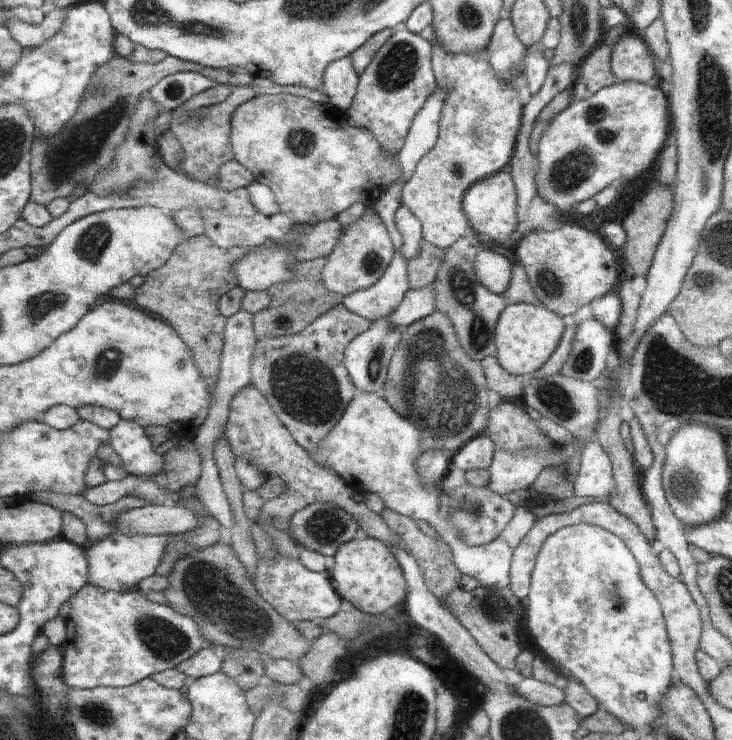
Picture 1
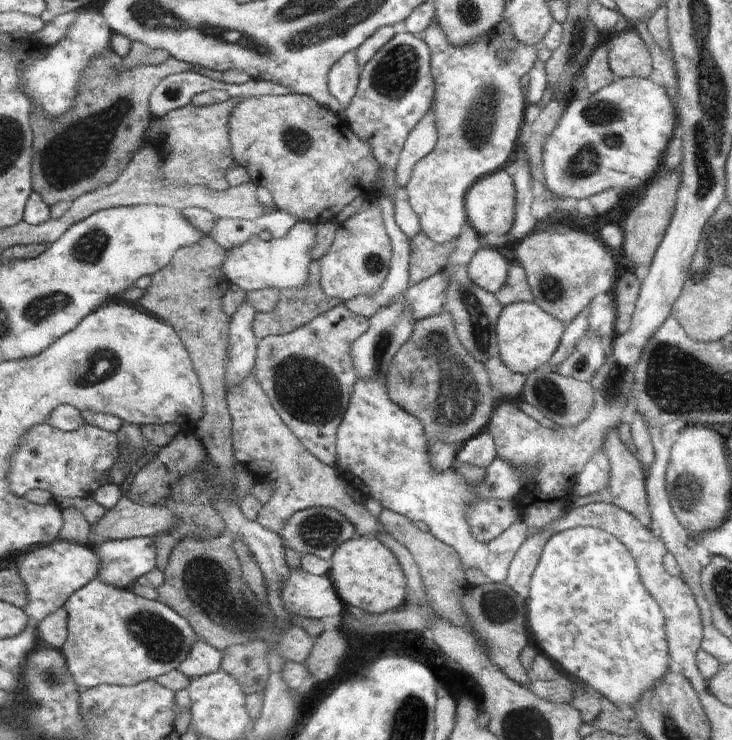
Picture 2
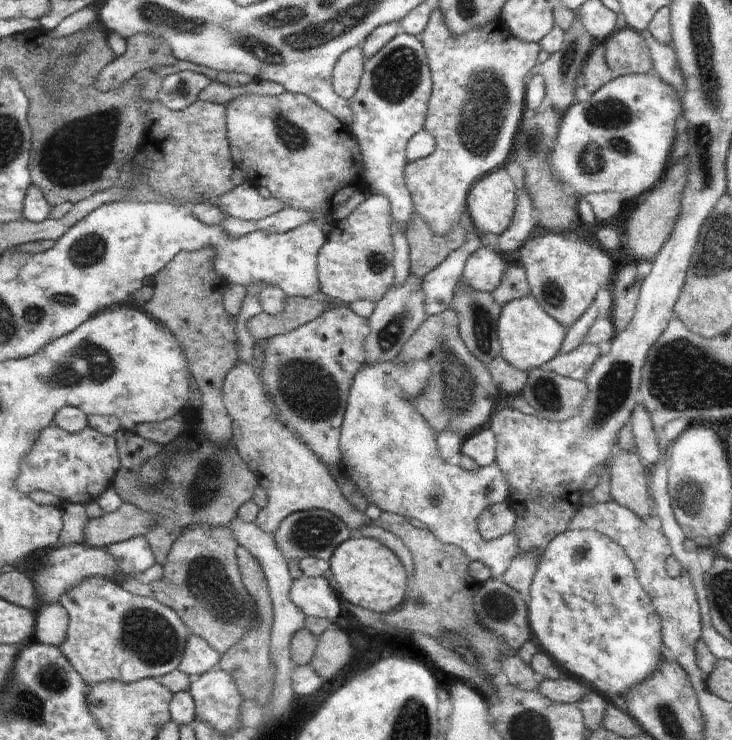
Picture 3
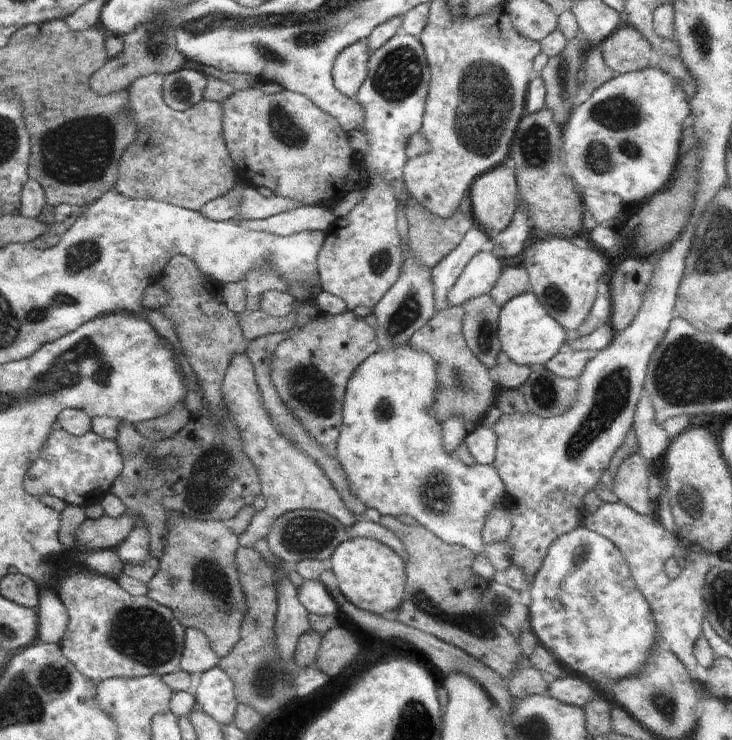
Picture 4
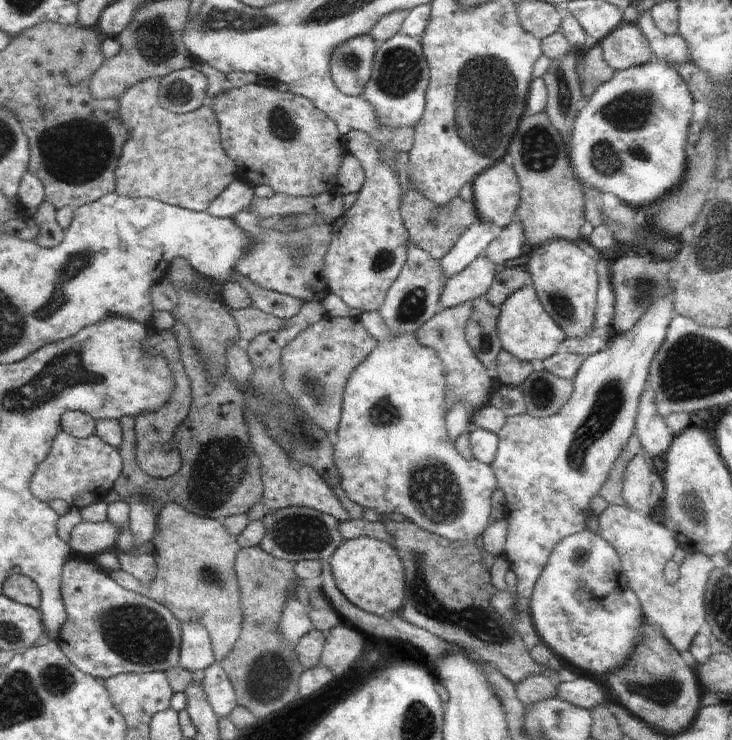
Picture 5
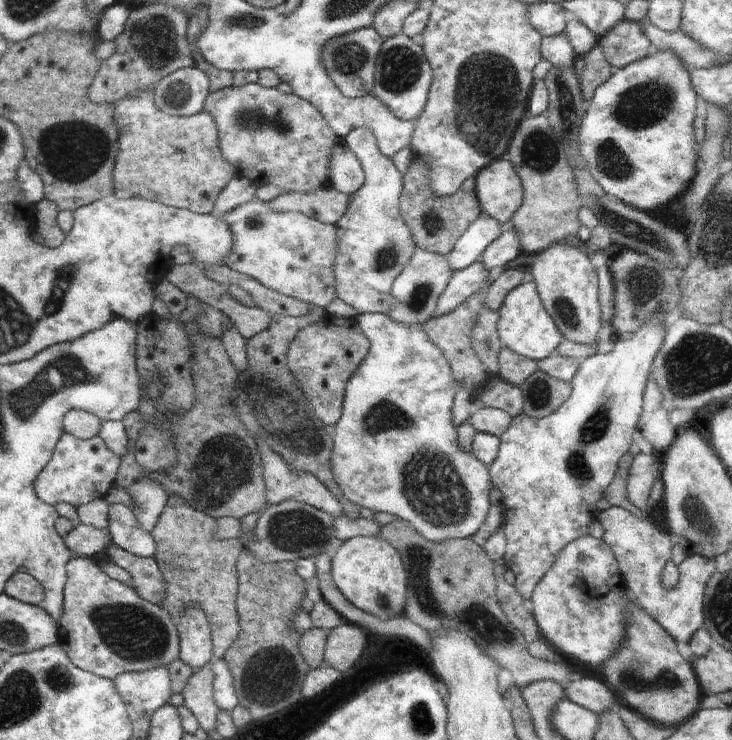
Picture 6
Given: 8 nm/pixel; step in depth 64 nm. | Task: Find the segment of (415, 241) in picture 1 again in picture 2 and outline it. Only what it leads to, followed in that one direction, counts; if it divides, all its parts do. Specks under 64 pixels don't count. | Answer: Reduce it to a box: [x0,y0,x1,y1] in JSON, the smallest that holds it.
[344,32,436,242]

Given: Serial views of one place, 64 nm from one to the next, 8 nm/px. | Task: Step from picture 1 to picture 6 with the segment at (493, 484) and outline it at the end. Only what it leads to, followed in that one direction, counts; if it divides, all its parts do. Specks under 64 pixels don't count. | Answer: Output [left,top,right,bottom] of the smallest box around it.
[330,313,493,542]

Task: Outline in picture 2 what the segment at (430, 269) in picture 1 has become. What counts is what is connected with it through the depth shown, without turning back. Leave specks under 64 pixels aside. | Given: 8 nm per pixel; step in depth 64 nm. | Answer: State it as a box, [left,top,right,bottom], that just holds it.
[409,231,456,285]

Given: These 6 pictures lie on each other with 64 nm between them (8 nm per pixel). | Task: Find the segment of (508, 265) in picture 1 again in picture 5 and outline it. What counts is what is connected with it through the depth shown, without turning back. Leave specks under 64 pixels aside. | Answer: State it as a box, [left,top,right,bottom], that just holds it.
[440,257,501,309]

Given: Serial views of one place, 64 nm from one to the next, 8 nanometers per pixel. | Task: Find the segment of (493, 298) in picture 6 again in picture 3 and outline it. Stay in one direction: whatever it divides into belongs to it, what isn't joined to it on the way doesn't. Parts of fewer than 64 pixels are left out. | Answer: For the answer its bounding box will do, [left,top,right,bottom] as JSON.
[491,263,531,307]

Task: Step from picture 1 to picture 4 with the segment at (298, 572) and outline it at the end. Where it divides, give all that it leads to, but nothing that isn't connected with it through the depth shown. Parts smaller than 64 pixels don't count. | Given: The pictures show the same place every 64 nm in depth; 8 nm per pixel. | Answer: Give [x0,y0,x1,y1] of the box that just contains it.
[296,580,338,618]

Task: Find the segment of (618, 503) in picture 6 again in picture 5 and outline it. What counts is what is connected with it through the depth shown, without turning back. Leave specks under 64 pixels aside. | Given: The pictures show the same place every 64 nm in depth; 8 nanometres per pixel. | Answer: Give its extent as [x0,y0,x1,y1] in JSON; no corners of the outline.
[598,433,645,507]

